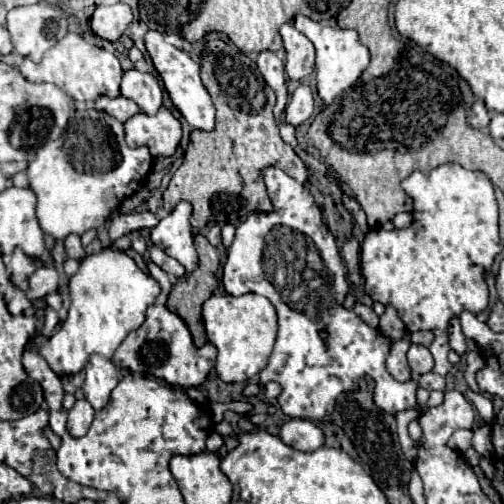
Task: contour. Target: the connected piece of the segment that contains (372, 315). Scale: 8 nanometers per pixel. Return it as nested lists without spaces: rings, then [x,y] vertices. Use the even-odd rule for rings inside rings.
[[[356,303],[352,309],[356,315],[361,317],[361,319],[365,321],[365,323],[369,323],[369,325],[377,327],[377,314],[373,311],[371,307]]]

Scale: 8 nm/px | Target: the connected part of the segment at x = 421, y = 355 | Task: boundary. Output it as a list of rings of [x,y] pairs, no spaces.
[[[411,345],[409,353],[407,353],[407,361],[409,361],[411,371],[415,371],[419,375],[429,373],[433,369],[433,357],[431,357],[429,349],[423,345]]]

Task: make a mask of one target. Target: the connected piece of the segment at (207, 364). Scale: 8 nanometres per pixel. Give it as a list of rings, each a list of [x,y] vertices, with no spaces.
[[[145,259],[149,275],[161,285],[161,295],[155,299],[155,303],[147,309],[147,319],[145,323],[127,335],[123,345],[117,349],[113,355],[113,363],[117,361],[117,367],[125,367],[135,373],[145,373],[153,375],[157,379],[165,379],[171,385],[181,385],[181,387],[191,387],[191,385],[201,385],[209,373],[209,369],[215,365],[215,347],[211,343],[203,345],[201,349],[193,347],[193,339],[185,323],[179,319],[179,315],[171,313],[165,303],[171,291],[171,283],[165,271],[161,271],[153,261]]]

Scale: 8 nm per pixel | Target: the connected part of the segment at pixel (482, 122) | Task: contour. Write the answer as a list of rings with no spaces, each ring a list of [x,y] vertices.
[[[477,99],[475,103],[473,103],[473,107],[471,107],[471,115],[469,115],[469,123],[473,125],[473,127],[477,127],[477,129],[485,129],[487,125],[489,125],[489,111],[487,111],[487,107],[485,107],[485,103],[481,101],[481,99]]]

